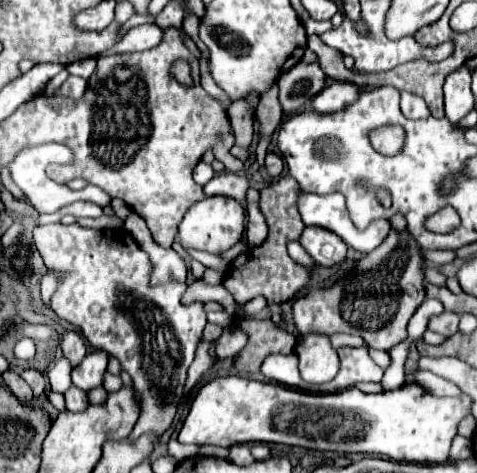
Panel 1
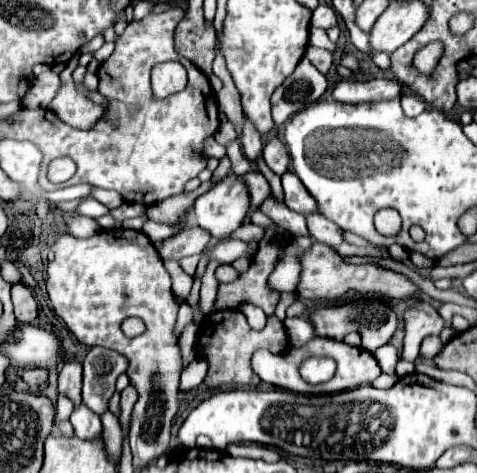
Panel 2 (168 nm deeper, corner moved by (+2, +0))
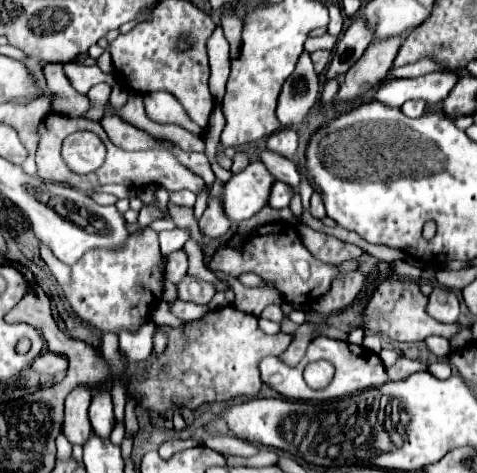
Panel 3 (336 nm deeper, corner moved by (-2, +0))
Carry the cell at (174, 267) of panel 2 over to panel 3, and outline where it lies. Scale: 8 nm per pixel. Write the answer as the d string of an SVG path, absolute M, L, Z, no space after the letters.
M177 250L167 256L167 266L165 266L165 278L173 284L179 284L187 276L187 256L183 250Z

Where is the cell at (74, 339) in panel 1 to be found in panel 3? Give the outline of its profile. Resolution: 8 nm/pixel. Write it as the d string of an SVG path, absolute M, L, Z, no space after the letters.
M83 384L73 388L65 400L63 432L71 444L83 444L87 440L87 434L91 432L91 424L87 416L89 402L91 402L91 390L89 386Z

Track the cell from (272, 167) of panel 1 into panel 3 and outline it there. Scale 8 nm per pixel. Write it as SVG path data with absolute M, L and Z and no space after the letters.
M289 128L277 130L275 134L269 136L269 140L267 140L267 150L277 152L277 154L281 154L283 158L293 160L295 150L297 150L297 134L295 134L293 130L289 130Z

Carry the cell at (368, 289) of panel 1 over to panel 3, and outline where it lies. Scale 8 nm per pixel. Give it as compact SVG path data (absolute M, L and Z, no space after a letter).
M367 332L365 334L365 340L363 340L363 346L375 354L381 352L381 336L379 334L373 334L373 332Z

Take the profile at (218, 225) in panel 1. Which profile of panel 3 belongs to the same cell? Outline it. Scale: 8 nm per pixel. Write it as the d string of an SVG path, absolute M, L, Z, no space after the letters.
M251 162L239 174L233 174L221 192L221 204L225 216L239 224L251 218L267 204L267 194L275 178L269 174L263 162Z

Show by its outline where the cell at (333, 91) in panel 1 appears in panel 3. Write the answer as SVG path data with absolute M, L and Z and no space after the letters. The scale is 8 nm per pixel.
M427 74L411 80L387 78L387 82L375 88L373 100L399 108L407 100L425 100L429 104L435 104L447 98L457 80L459 80L457 74Z

